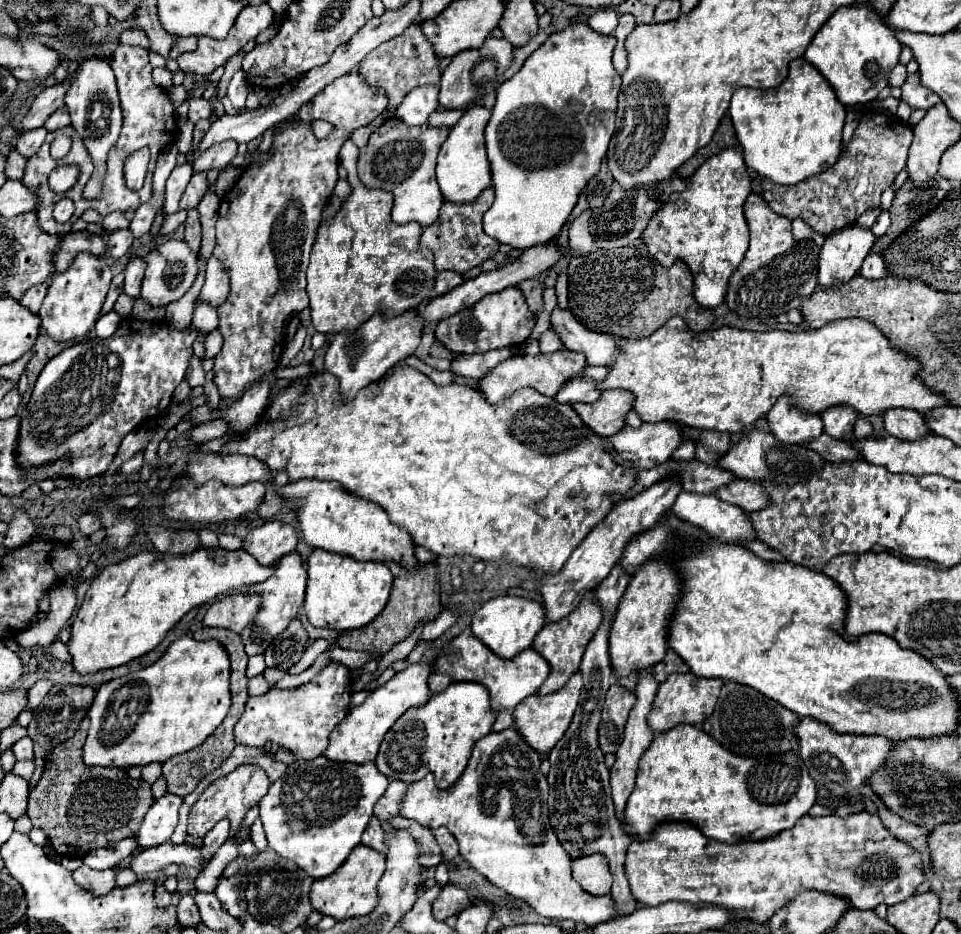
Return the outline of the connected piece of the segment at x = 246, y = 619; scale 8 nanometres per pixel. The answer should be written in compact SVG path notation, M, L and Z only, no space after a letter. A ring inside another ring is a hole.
M229 594L223 600L211 604L203 618L203 624L241 632L259 612L259 604L259 594Z

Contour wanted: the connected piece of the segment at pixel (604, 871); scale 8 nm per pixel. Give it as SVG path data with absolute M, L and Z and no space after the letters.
M589 854L573 860L573 878L589 894L601 896L611 890L611 872L603 854Z

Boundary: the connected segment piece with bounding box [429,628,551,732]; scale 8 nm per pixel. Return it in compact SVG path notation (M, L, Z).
M467 628L463 630L457 638L453 638L449 644L443 646L441 654L437 656L435 660L435 672L431 672L429 676L429 688L433 692L443 692L451 682L461 682L461 680L467 680L467 682L479 682L483 684L487 690L489 690L489 696L491 696L491 708L493 712L497 714L497 720L493 724L493 730L495 732L501 732L505 728L511 728L515 724L515 718L513 718L513 712L515 712L515 706L535 694L539 690L539 686L545 682L545 678L549 676L551 668L549 668L549 662L539 654L535 652L533 648L527 648L523 650L519 656L515 656L513 660L503 660L499 656L495 656L481 640L477 640L473 636L473 632Z

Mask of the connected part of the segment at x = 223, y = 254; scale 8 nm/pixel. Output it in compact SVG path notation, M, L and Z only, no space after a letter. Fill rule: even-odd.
M345 74L331 82L323 92L319 92L311 102L307 102L295 120L299 124L283 124L283 130L277 132L273 142L273 156L263 160L261 164L249 166L233 188L221 198L219 206L219 220L217 220L217 246L213 256L225 266L229 274L229 298L217 306L219 326L217 330L223 334L223 348L213 358L213 382L219 388L223 400L239 398L247 388L251 388L263 374L277 368L277 360L281 358L285 334L283 326L291 314L299 314L303 308L309 306L309 298L305 292L305 270L309 264L311 246L315 240L315 230L321 222L321 210L327 198L333 194L337 184L337 168L339 168L339 148L349 138L355 128L367 126L373 122L383 110L387 108L385 92L371 90L365 80L357 74ZM311 120L329 120L335 124L335 132L325 140L317 140L309 128Z

